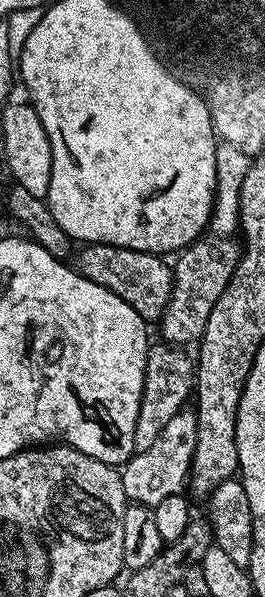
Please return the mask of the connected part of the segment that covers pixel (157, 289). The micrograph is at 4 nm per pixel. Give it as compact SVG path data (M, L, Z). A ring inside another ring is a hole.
M115 245L81 246L78 253L76 268L82 276L92 283L100 283L112 295L124 299L128 307L132 307L147 323L158 323L162 320L162 313L170 299L170 292L174 286L174 271L169 264L165 265L163 258L156 253L145 253L128 247Z

